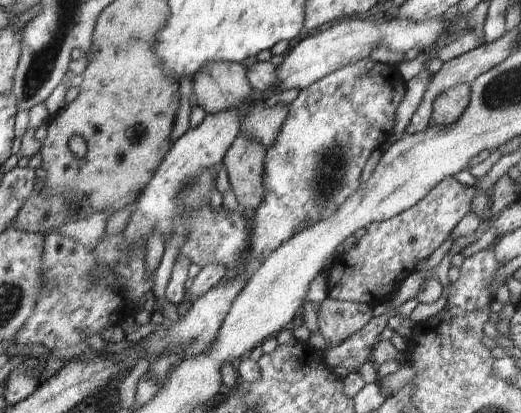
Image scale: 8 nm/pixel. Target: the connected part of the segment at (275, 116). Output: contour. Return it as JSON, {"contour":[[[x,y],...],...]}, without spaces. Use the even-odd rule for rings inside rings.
{"contour":[[[207,62],[192,75],[195,99],[207,114],[227,110],[237,110],[242,115],[242,131],[257,140],[266,149],[274,145],[277,134],[288,116],[288,104],[278,103],[267,108],[264,102],[257,102],[252,97],[252,89],[247,79],[246,67],[237,62]]]}

